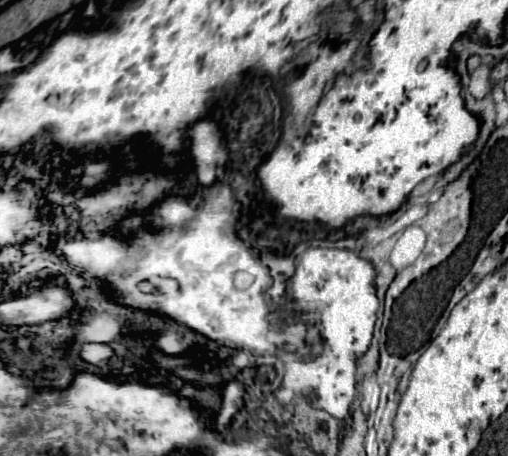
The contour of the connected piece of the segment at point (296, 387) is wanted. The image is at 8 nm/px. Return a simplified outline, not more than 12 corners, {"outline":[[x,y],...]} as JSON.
{"outline":[[310,249],[290,299],[322,311],[324,351],[286,365],[282,405],[316,391],[348,417],[356,357],[378,299],[374,267],[352,251]]}

